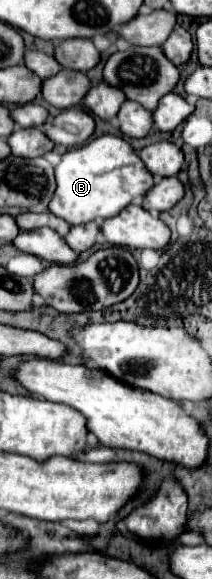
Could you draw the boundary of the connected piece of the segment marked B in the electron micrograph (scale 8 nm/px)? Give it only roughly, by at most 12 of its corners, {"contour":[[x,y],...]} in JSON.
{"contour":[[123,138],[69,148],[49,212],[69,224],[119,214],[153,186]]}

